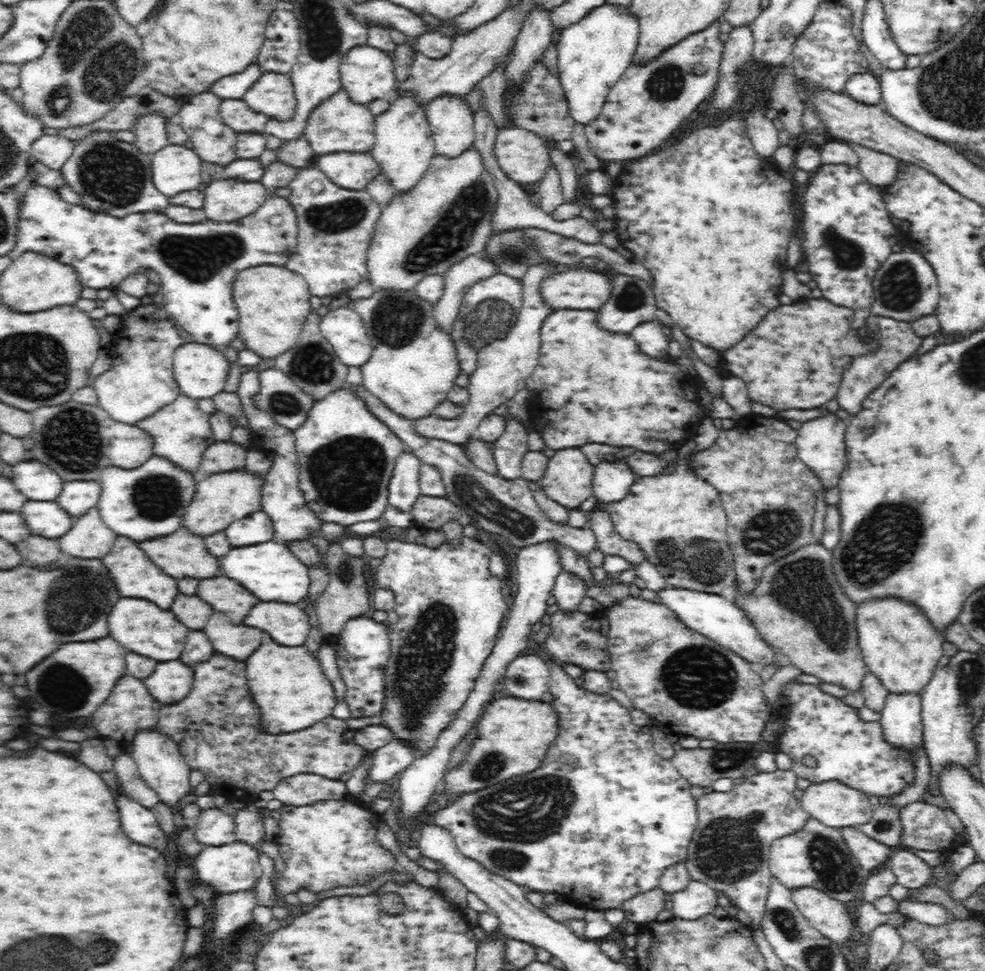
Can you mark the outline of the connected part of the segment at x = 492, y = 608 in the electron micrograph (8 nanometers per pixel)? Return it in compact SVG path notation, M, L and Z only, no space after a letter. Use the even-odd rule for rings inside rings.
M464 538L461 543L462 546L450 546L450 544L443 543L438 547L438 550L432 550L430 547L420 546L415 542L406 543L398 539L389 540L386 543L386 556L381 558L381 564L377 566L375 573L378 586L394 593L394 609L398 614L398 621L388 625L391 653L388 666L386 666L385 710L382 711L380 718L386 727L392 731L393 738L403 740L403 742L413 746L419 752L418 756L426 755L434 748L440 732L450 727L458 712L461 712L468 694L475 688L476 680L480 677L482 668L493 652L495 640L499 637L503 628L504 614L508 612L508 604L506 604L506 600L500 592L500 580L496 576L490 576L490 570L488 570L488 560L492 556L492 550L484 544L480 544L478 539Z

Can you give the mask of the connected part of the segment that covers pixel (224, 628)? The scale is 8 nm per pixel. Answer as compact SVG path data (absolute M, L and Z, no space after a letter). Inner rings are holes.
M222 612L212 614L204 632L214 644L216 652L228 654L236 660L246 660L262 642L262 630L234 626L228 616L222 616Z

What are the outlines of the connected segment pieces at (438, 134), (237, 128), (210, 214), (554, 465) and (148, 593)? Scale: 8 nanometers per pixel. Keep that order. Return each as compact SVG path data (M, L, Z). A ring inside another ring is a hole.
M442 95L424 107L436 155L454 159L473 146L474 113L462 95Z
M221 99L222 120L237 133L263 134L269 117L251 109L242 99Z
M214 180L203 191L203 212L211 222L232 223L253 215L265 204L268 189L260 181Z
M566 448L549 458L544 476L537 483L558 504L578 509L593 495L594 469L580 448Z
M120 536L120 538L116 538L113 546L110 554L104 556L102 560L104 560L108 572L112 574L120 594L126 598L148 598L160 608L170 608L178 594L176 580L166 576L166 572L160 572L160 568L154 568L154 564L150 564L150 560L146 560L146 554L138 548L138 544L134 540Z

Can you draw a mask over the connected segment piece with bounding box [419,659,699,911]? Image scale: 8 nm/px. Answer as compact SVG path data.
M552 659L545 662L550 668L549 692L554 694L552 706L559 717L558 730L560 734L548 747L544 762L542 762L542 768L522 776L524 780L520 784L514 784L514 780L510 778L510 780L494 784L494 786L484 790L478 790L478 792L458 795L449 806L431 808L428 813L422 814L419 822L432 822L433 825L446 828L454 837L459 851L464 856L477 860L490 872L503 876L520 886L528 886L530 890L536 890L540 893L558 892L558 894L562 894L562 898L570 898L570 902L574 902L578 906L586 906L586 909L600 911L613 908L620 909L625 900L641 892L648 892L656 888L662 873L670 865L685 862L690 841L693 839L699 821L697 801L690 793L690 783L674 768L671 759L663 759L656 753L652 736L649 733L641 732L640 727L632 724L631 711L628 708L620 705L609 695L596 694L590 690L578 688L574 684L574 680L566 674L559 664L553 662Z

